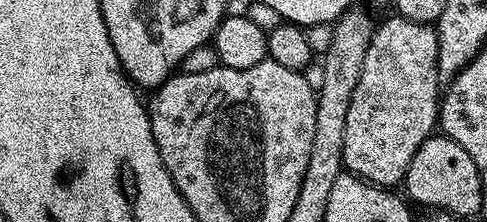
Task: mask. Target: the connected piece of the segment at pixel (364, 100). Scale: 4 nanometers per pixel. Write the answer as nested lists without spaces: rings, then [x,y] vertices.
[[[391,17],[373,29],[370,48],[366,48],[366,60],[362,64],[362,76],[358,76],[358,84],[350,100],[350,112],[346,112],[344,141],[345,167],[357,178],[385,188],[396,188],[403,183],[410,160],[414,160],[414,152],[418,152],[427,138],[433,137],[438,126],[436,82],[440,65],[440,37],[429,23]]]

